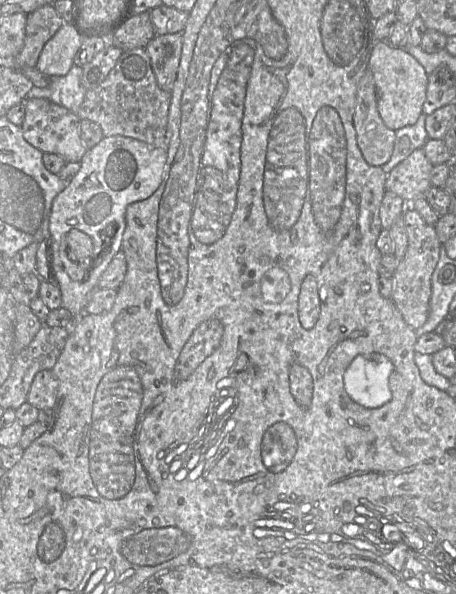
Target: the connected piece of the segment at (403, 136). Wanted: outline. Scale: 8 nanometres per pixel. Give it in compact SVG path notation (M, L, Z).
M421 114L414 124L395 131L392 155L389 161L381 166L387 175L414 150L423 148L425 142L429 139L425 129L426 116Z

